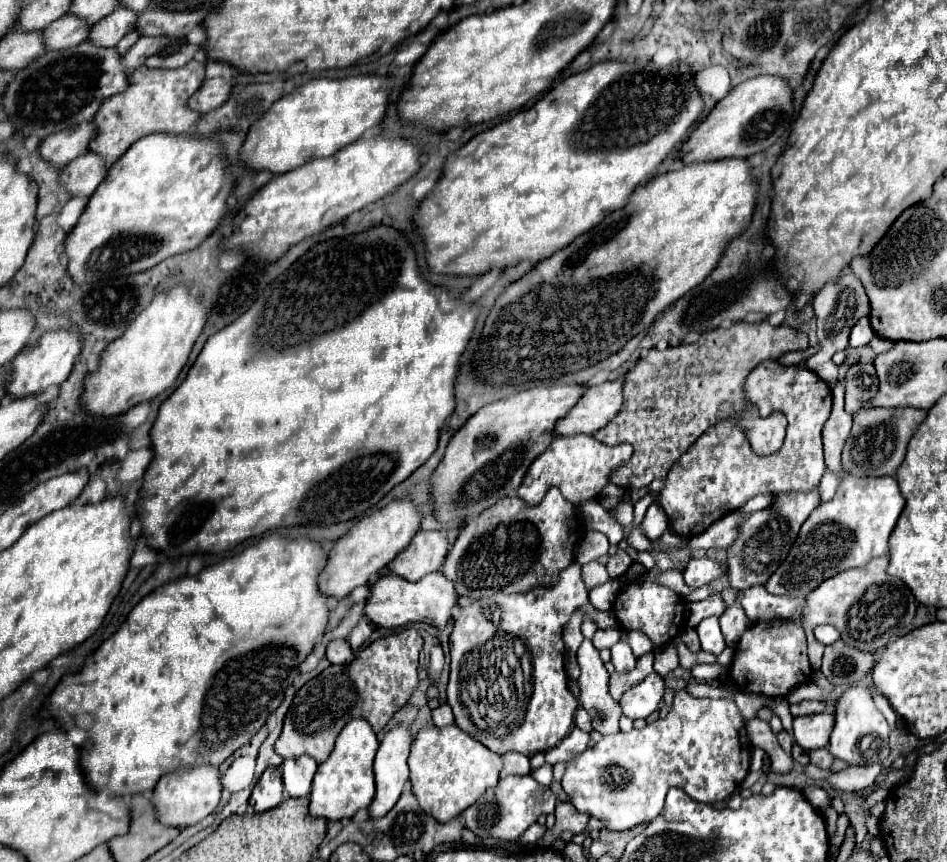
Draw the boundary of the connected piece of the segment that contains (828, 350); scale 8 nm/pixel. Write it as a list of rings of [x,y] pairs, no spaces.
[[[847,270],[835,282],[827,282],[819,290],[819,294],[813,300],[813,308],[815,308],[815,316],[817,316],[817,338],[821,342],[821,350],[805,360],[805,364],[807,364],[805,370],[815,370],[833,388],[837,384],[837,370],[839,368],[831,362],[831,356],[835,352],[847,348],[849,330],[855,326],[855,322],[859,318],[869,314],[869,300],[863,290],[863,284],[853,276],[851,270]]]

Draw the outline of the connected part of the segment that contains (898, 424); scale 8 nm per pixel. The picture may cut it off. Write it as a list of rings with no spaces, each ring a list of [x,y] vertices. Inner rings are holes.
[[[861,408],[853,414],[853,430],[843,448],[843,468],[853,476],[895,476],[905,458],[907,442],[925,420],[927,410],[919,408]]]

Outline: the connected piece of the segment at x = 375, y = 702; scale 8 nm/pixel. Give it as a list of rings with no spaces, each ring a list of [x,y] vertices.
[[[415,628],[383,636],[363,648],[351,664],[329,666],[309,680],[293,698],[285,716],[283,732],[275,742],[275,752],[283,758],[311,756],[321,764],[333,750],[343,726],[353,718],[365,718],[375,732],[383,730],[389,718],[407,704],[417,688],[417,666],[423,638]]]

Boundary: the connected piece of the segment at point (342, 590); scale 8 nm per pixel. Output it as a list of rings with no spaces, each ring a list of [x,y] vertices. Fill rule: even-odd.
[[[409,498],[391,500],[387,506],[361,518],[357,524],[353,524],[353,528],[345,536],[341,536],[335,542],[333,550],[329,552],[327,566],[319,578],[319,588],[329,598],[341,600],[353,588],[361,584],[369,584],[369,578],[373,574],[385,568],[399,552],[405,550],[405,546],[409,546],[415,532],[419,532],[421,528],[421,520],[423,520],[421,510]]]

